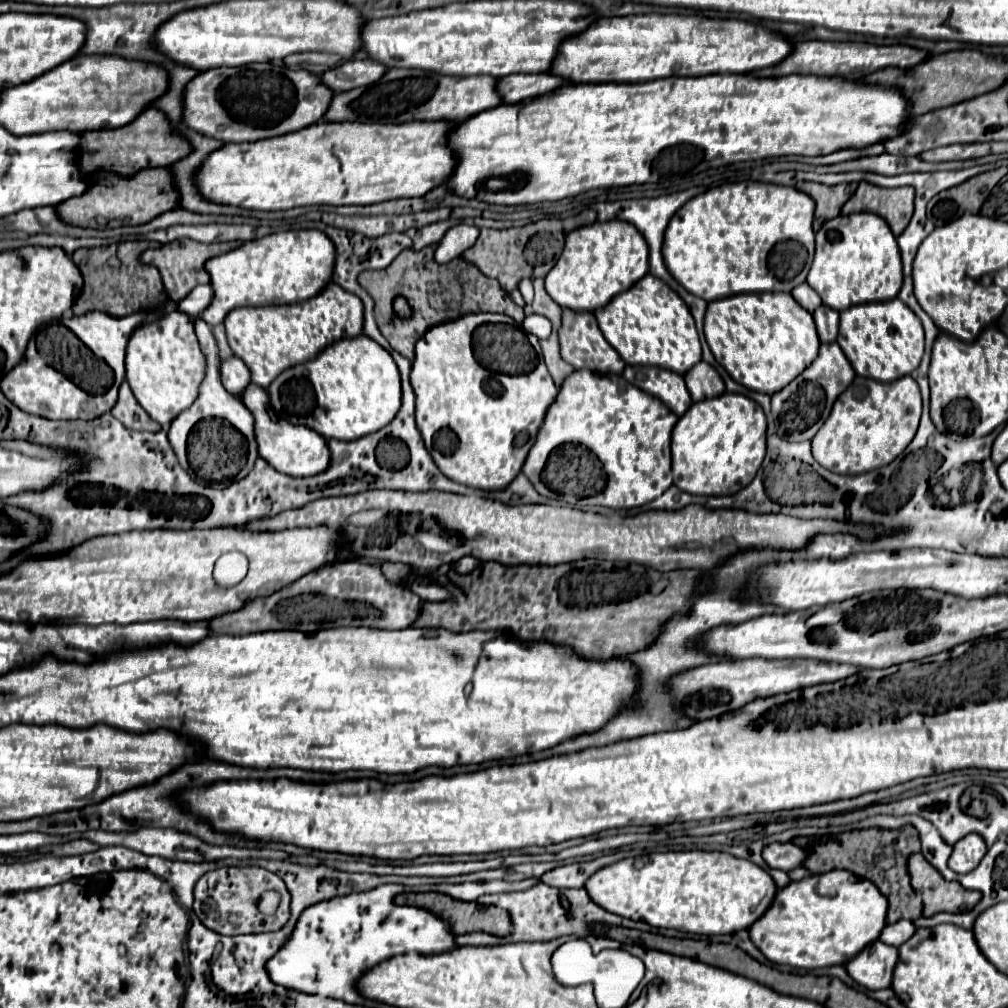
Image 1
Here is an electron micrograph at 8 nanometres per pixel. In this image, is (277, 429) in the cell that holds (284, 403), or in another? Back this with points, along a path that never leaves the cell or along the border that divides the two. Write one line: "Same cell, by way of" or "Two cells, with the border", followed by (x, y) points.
Two cells, with the border (267, 389), (270, 405), (275, 409), (279, 418), (294, 425), (306, 426), (328, 439)

